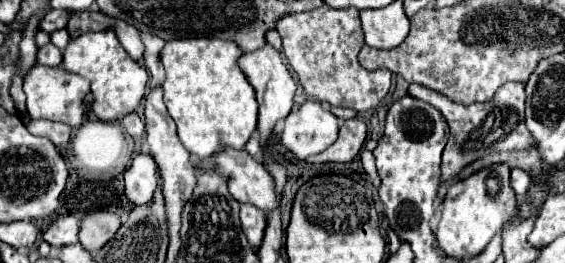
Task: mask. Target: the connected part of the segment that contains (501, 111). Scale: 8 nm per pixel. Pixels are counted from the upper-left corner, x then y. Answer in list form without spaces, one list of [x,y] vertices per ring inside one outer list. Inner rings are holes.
[[[519,81],[505,83],[501,85],[501,89],[497,89],[491,101],[473,103],[473,105],[457,105],[447,97],[441,97],[439,93],[433,93],[431,89],[425,89],[421,85],[409,85],[407,95],[415,99],[423,99],[425,103],[431,103],[435,109],[443,113],[443,117],[451,127],[453,135],[443,151],[441,181],[449,181],[457,177],[463,167],[467,167],[469,163],[485,155],[505,153],[505,151],[527,151],[535,147],[533,135],[525,127],[525,83],[519,83]]]

